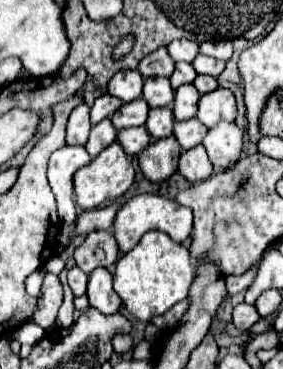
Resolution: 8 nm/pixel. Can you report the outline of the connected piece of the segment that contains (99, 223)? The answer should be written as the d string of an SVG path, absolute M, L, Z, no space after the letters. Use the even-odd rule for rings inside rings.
M110 204L106 208L98 208L98 210L86 210L76 218L76 228L74 228L74 236L84 236L96 230L110 230L114 216L116 216L118 206Z

